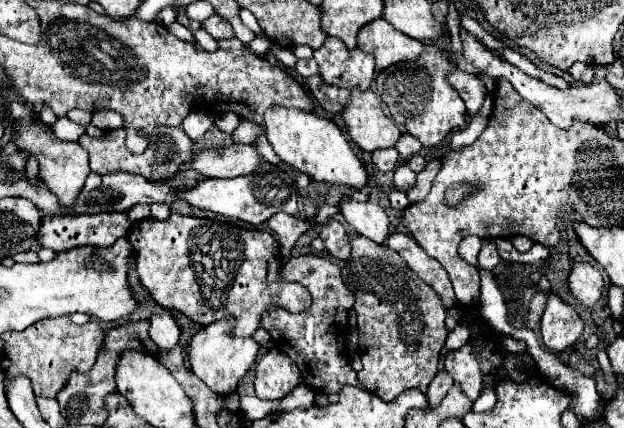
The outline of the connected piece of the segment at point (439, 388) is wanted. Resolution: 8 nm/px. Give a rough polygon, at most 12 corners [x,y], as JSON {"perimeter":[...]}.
{"perimeter":[[440,369],[426,391],[430,407],[438,405],[454,379]]}

